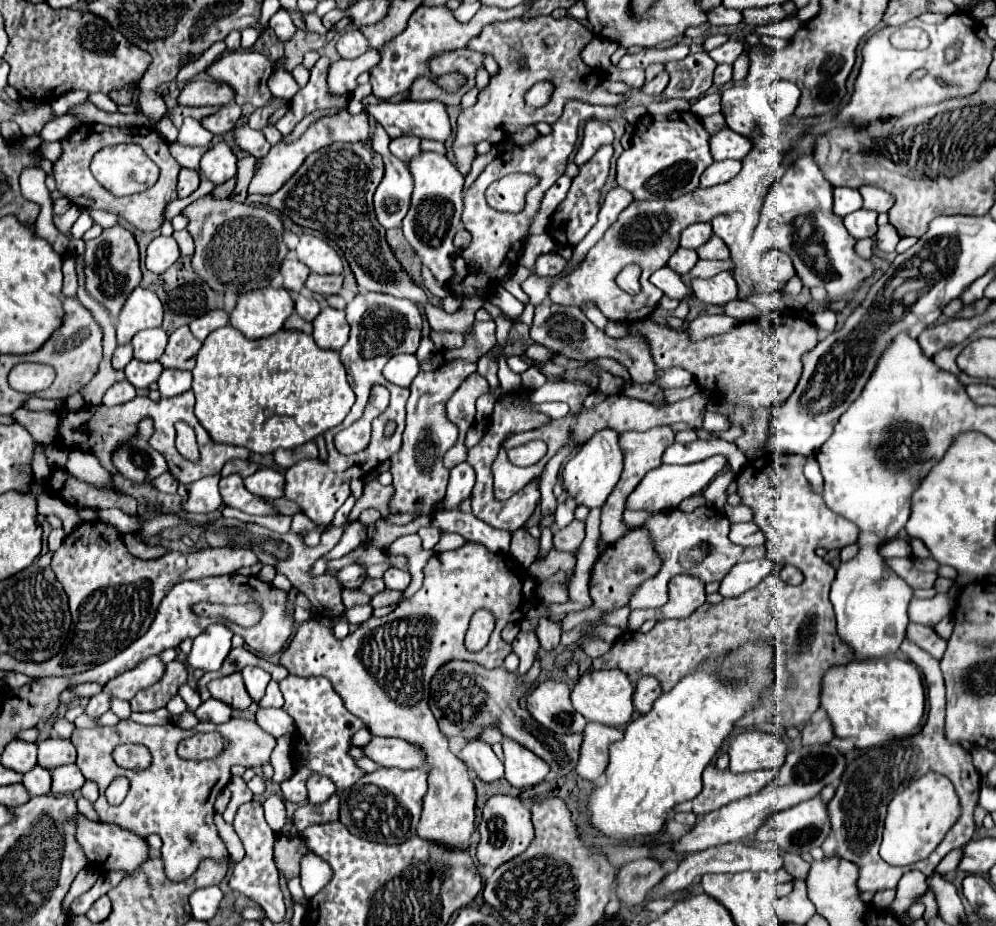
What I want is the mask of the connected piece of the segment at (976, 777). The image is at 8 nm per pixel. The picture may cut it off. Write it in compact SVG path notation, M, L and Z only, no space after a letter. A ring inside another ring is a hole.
M904 640L902 650L908 654L908 658L924 674L924 680L926 680L926 686L928 686L928 706L930 706L928 720L916 736L910 736L908 740L896 740L896 744L872 748L872 750L864 752L862 756L858 756L854 762L850 762L850 766L844 770L844 776L840 780L840 786L838 786L834 798L828 804L830 812L836 806L836 816L828 816L830 818L830 832L828 832L828 836L822 844L822 850L824 850L826 856L840 856L840 858L854 862L858 866L858 872L860 872L858 882L856 882L858 890L860 892L872 892L872 894L876 894L878 890L896 888L902 874L906 874L908 870L914 870L914 868L922 870L926 876L930 876L934 872L936 864L950 850L964 848L964 844L968 844L974 836L972 804L978 800L978 792L980 792L980 774L972 766L972 758L962 750L960 744L948 744L948 740L944 740L946 698L944 698L944 680L942 680L940 664L936 662L936 658L928 656L928 652L920 652L920 648L916 648L916 644L910 642L910 640ZM930 770L944 774L954 784L954 790L960 796L964 814L948 830L944 840L938 844L936 852L932 852L932 856L928 856L926 860L920 860L912 866L890 866L878 856L878 848L880 848L880 832L882 832L882 826L884 826L886 806L894 796L892 790L904 788L910 780L914 780L914 778L918 778L918 776L922 776L924 772L930 772Z

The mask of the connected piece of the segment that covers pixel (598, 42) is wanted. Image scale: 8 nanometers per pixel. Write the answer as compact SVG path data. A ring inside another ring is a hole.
M594 38L592 44L588 44L588 48L584 48L582 56L584 56L584 62L594 66L594 68L604 68L608 70L612 66L610 62L610 56L616 52L616 44L612 44L610 40L604 40L604 38Z

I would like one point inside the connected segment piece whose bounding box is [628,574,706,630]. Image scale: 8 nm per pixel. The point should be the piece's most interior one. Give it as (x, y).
(686, 594)

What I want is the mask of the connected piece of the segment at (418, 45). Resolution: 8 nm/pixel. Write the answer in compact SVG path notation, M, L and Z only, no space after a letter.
M520 4L512 10L500 10L500 8L492 8L492 6L482 6L476 16L462 24L458 22L452 12L446 6L418 6L412 16L408 18L408 26L394 36L388 44L384 44L378 52L380 52L380 62L370 70L370 84L372 84L372 94L378 96L380 100L388 100L396 94L402 94L404 90L410 88L412 80L416 80L418 76L428 72L428 58L444 52L444 50L456 50L456 48L466 48L468 40L472 36L476 36L484 24L496 22L496 20L514 20L514 18L522 18L528 12L526 4Z

